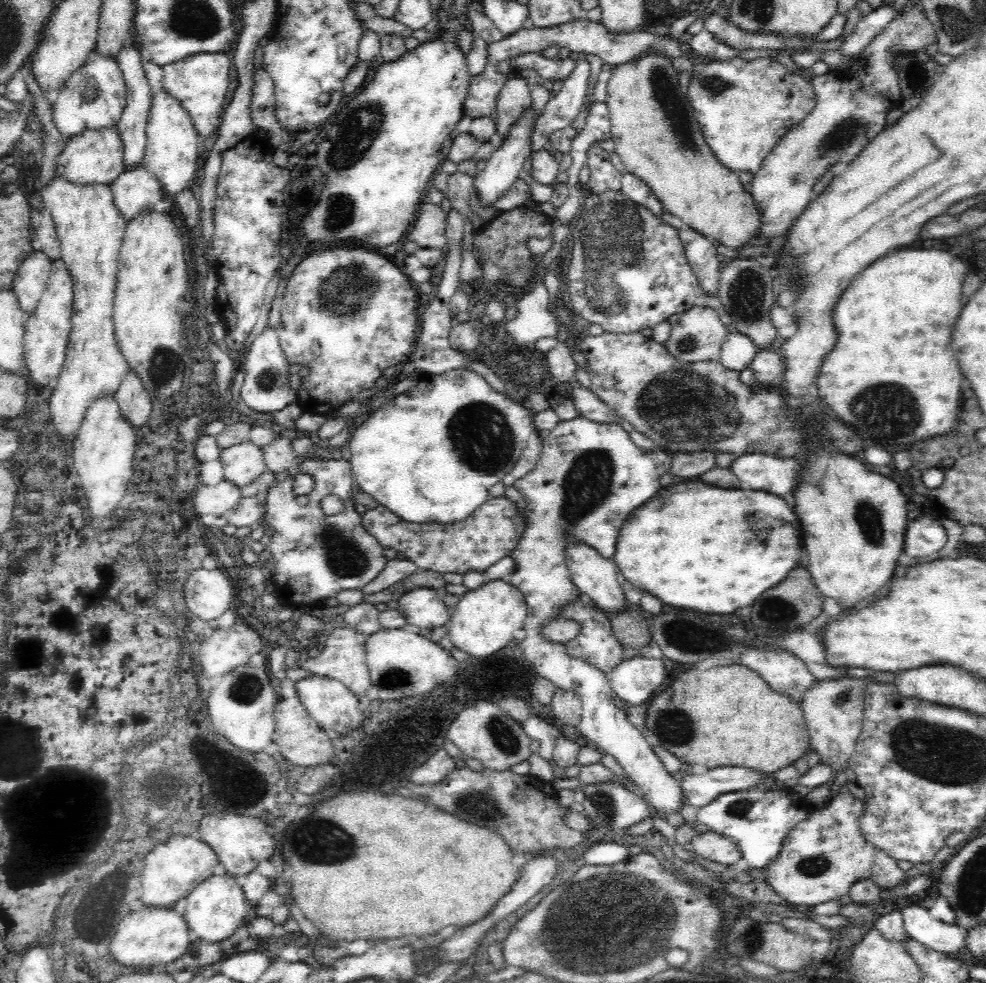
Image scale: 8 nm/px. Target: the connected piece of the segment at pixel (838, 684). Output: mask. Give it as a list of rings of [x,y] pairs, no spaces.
[[[838,677],[814,680],[814,684],[800,696],[800,708],[809,734],[810,750],[818,753],[823,764],[834,771],[834,776],[844,778],[843,770],[849,768],[848,760],[854,752],[864,720],[865,690],[870,678]]]

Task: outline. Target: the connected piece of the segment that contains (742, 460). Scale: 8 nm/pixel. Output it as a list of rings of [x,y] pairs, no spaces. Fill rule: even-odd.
[[[766,452],[736,456],[736,460],[732,460],[728,466],[728,471],[732,471],[738,480],[746,482],[746,486],[752,490],[772,492],[776,496],[795,492],[798,470],[798,459],[782,460],[779,456],[768,456]]]

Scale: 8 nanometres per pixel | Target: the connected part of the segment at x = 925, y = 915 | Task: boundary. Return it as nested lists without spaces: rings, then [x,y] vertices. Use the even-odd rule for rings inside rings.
[[[919,905],[907,906],[900,911],[907,936],[925,947],[953,957],[965,947],[963,931],[958,925],[933,919],[928,910]]]

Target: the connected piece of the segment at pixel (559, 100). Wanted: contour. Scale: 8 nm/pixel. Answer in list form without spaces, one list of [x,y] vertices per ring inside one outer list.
[[[577,62],[574,72],[566,78],[562,89],[550,96],[542,114],[539,116],[532,137],[532,151],[544,148],[557,130],[570,127],[574,118],[580,114],[587,94],[590,77],[590,64]]]

